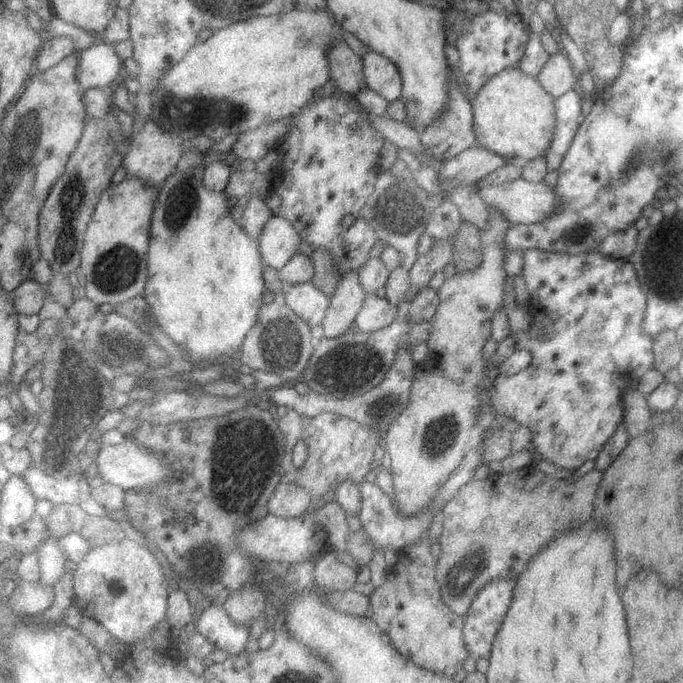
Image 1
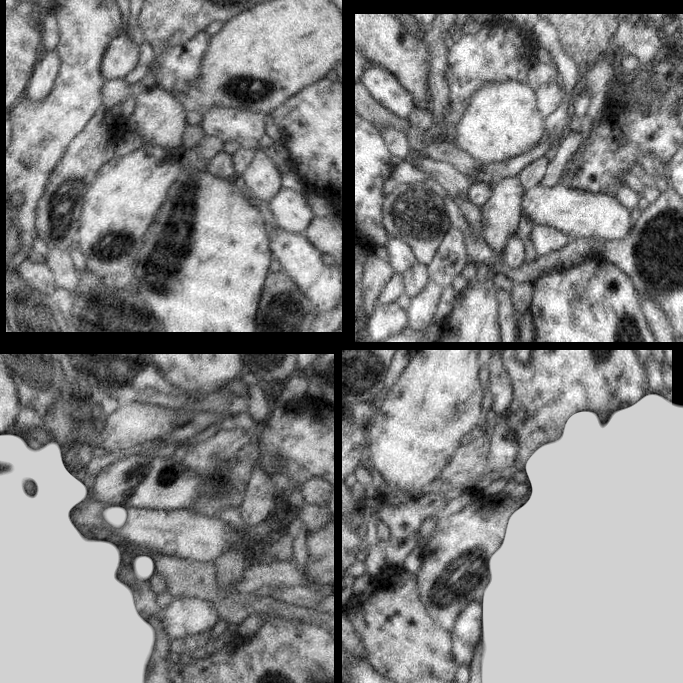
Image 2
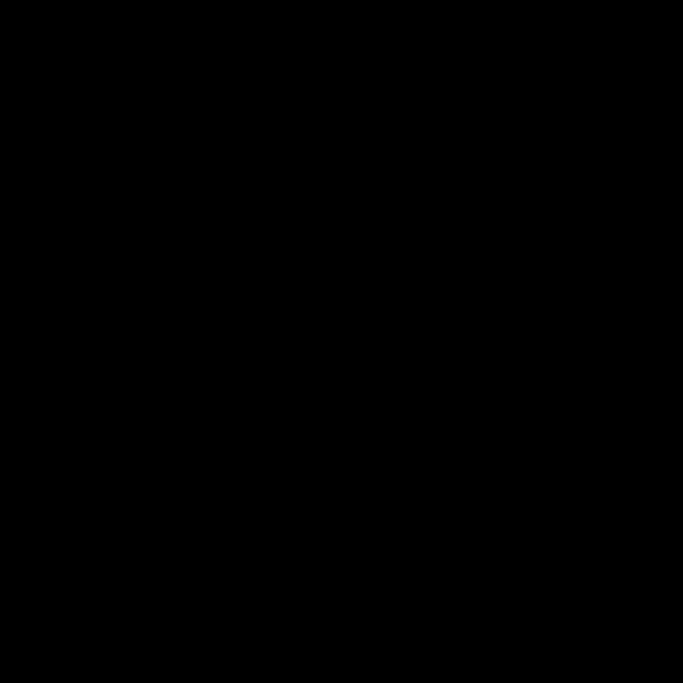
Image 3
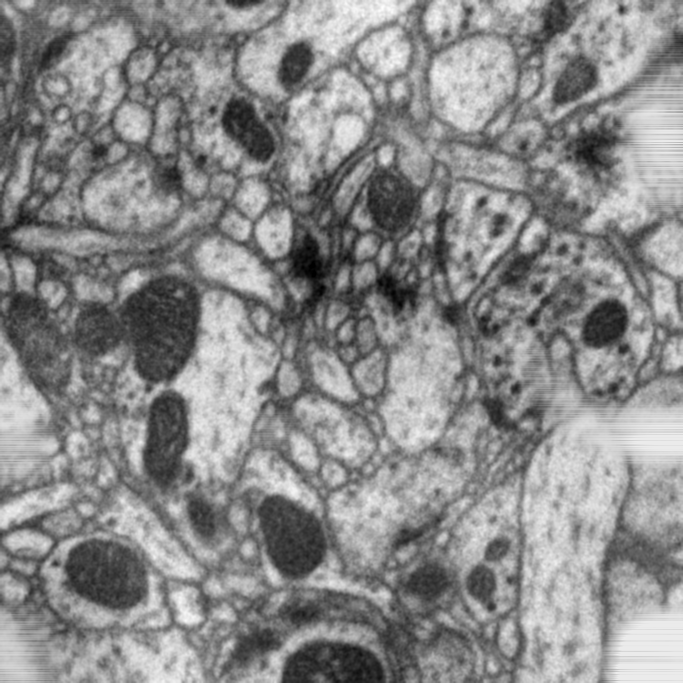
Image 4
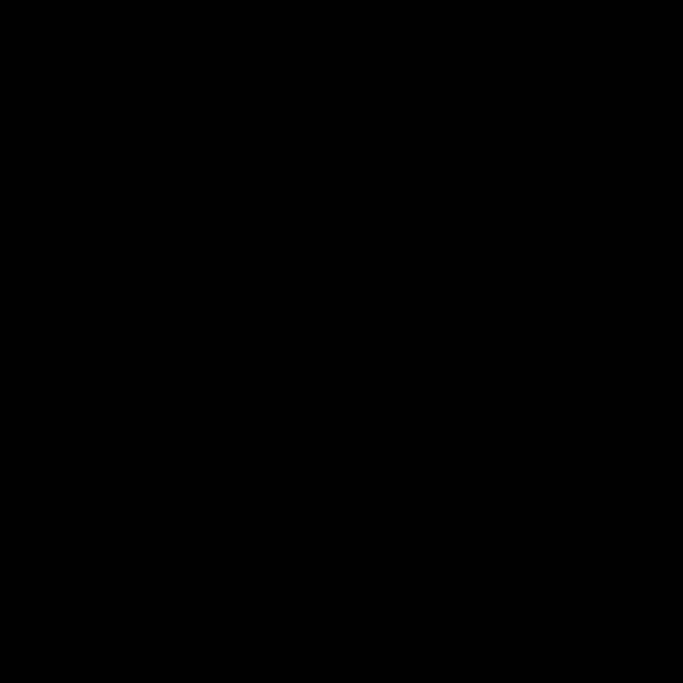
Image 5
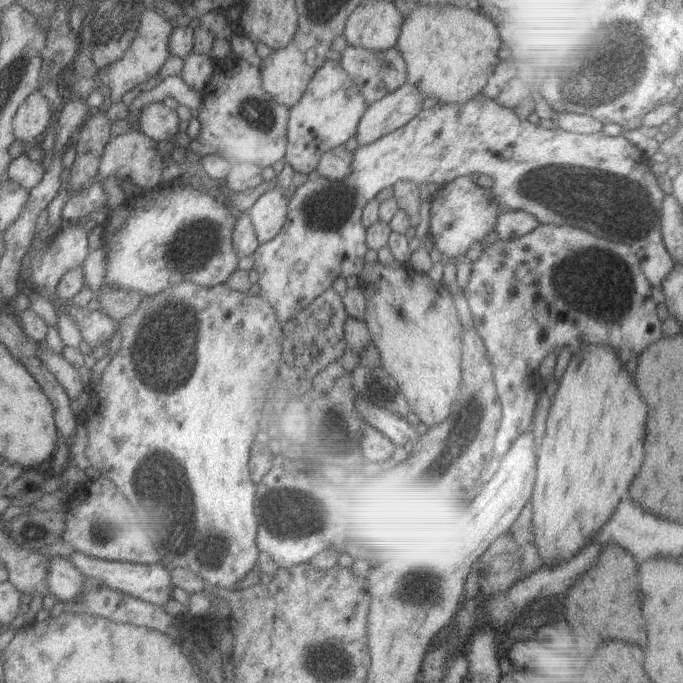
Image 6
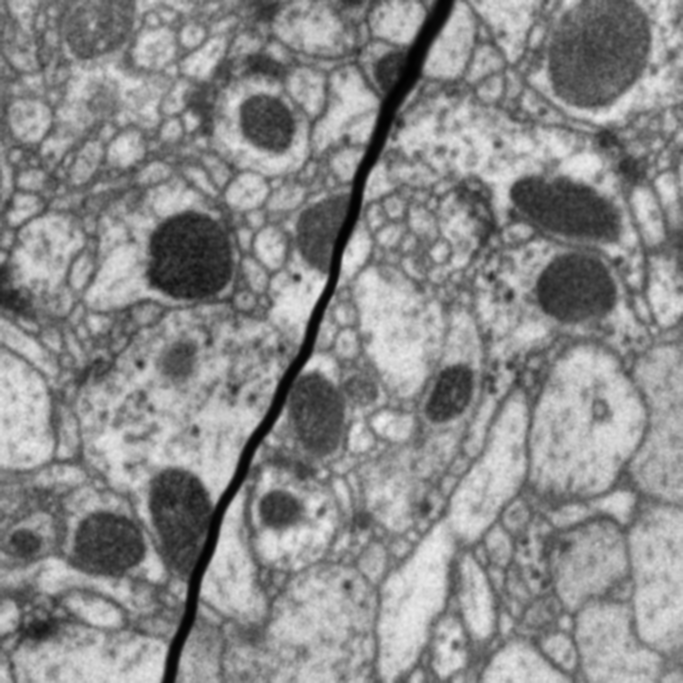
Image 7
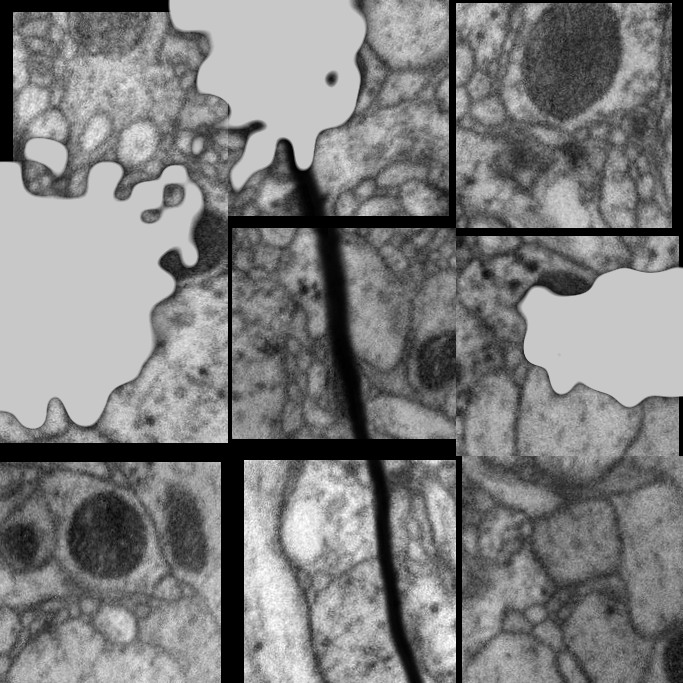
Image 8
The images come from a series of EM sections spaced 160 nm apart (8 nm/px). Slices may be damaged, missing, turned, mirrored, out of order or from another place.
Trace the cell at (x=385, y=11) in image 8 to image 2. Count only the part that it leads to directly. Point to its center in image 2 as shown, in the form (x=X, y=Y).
(x=501, y=125)

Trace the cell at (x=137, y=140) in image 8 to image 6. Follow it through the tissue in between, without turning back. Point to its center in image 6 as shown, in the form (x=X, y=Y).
(x=134, y=155)

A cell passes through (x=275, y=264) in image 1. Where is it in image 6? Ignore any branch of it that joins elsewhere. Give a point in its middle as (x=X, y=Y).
(x=268, y=213)

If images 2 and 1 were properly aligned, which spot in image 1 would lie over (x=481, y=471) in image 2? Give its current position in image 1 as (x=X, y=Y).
(x=495, y=448)

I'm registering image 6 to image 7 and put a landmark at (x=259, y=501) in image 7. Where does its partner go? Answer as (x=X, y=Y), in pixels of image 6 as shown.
(x=264, y=499)

